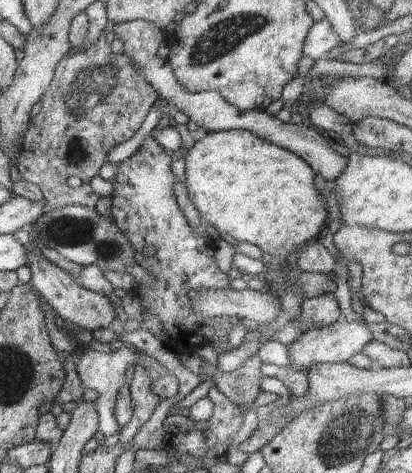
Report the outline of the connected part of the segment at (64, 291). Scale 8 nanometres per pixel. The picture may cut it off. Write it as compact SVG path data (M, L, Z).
M27 250L27 266L31 270L30 283L34 290L43 296L44 300L54 308L64 321L72 322L72 324L76 324L76 326L80 326L91 333L96 329L110 328L116 314L114 313L114 305L108 296L82 287L71 273L66 273L59 266L52 264L46 257L37 257L30 250Z

